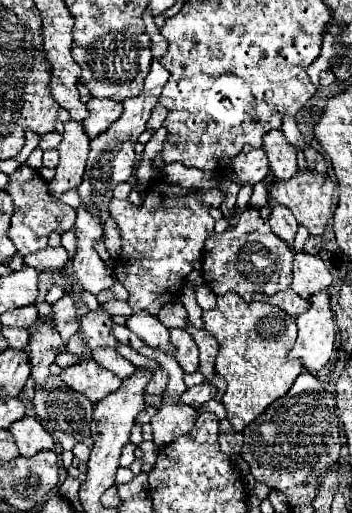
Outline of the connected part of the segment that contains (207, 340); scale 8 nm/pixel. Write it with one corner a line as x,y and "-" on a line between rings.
192,324
186,326
186,332
190,336
194,336
198,348
200,348
200,372
206,376
206,380
212,380
216,370
214,370
214,354
218,352
218,344
216,340
206,332
206,330
200,330
200,328
194,328

